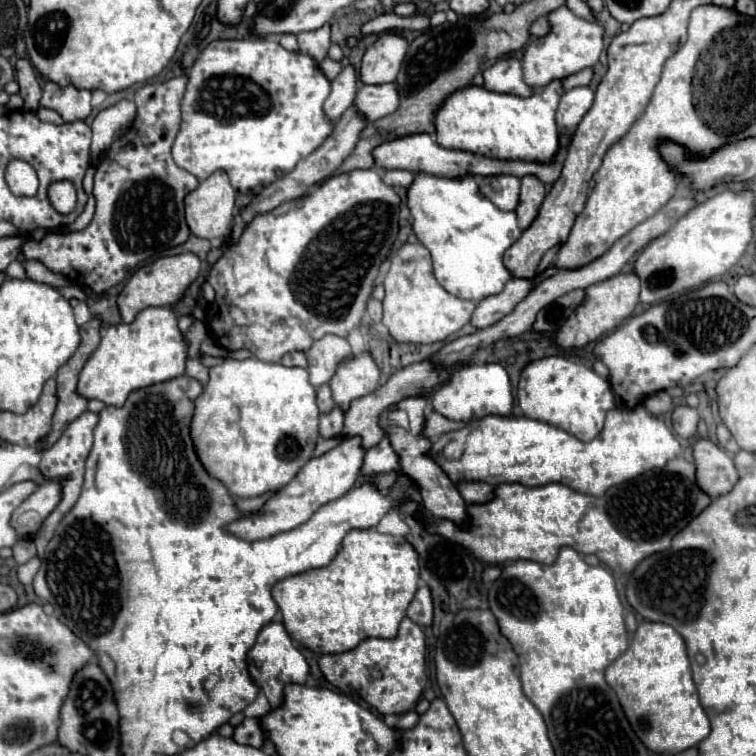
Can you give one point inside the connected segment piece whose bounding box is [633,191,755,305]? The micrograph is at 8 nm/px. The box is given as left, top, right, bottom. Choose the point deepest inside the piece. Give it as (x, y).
(708, 241)

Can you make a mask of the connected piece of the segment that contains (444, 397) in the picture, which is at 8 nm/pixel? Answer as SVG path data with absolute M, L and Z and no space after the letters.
M469 363L455 367L449 381L431 395L431 403L433 403L433 411L447 415L447 419L451 421L471 421L471 419L481 419L485 415L509 417L513 407L509 375L499 363L483 363L483 365Z

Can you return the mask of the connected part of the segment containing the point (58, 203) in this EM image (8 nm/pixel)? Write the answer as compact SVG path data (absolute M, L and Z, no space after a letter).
M59 181L59 183L51 183L47 197L51 201L51 205L55 207L55 211L59 211L61 215L67 215L75 209L77 205L77 195L71 183L67 181Z

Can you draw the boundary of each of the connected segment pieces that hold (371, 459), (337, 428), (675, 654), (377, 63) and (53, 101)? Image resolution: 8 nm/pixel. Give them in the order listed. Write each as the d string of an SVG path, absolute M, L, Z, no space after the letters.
M383 437L379 445L365 451L365 459L363 459L363 467L361 467L363 477L375 477L375 475L389 473L395 469L399 469L399 457L391 449L387 437Z
M335 405L329 413L323 413L321 419L319 419L319 433L321 437L325 439L331 439L331 437L337 437L343 429L343 411L339 405Z
M637 619L637 629L631 638L627 631L627 649L607 667L605 679L619 695L619 703L635 735L657 755L677 755L695 747L709 735L711 727L691 679L691 663L683 637L671 625L653 621L643 621L639 625Z
M395 33L379 35L377 41L369 45L363 55L359 81L363 85L393 83L395 75L399 73L405 53L407 53L407 41L403 37Z
M47 81L43 87L41 107L57 111L67 123L83 121L91 113L91 91L75 87L59 87L57 83Z

